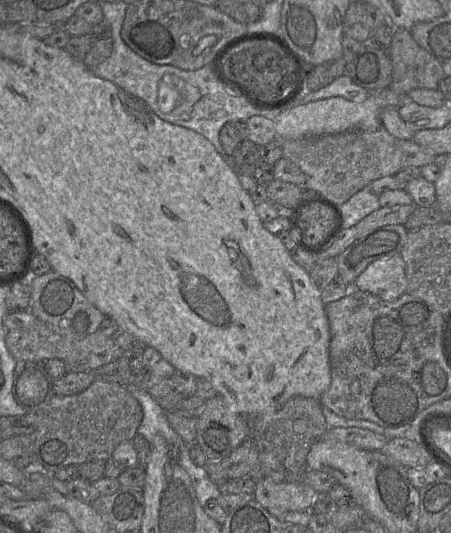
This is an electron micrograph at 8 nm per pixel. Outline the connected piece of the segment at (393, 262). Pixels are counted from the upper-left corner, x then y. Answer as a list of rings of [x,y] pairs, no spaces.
[[[394,255],[370,263],[356,278],[351,289],[373,294],[384,301],[395,301],[407,290],[402,256]]]

